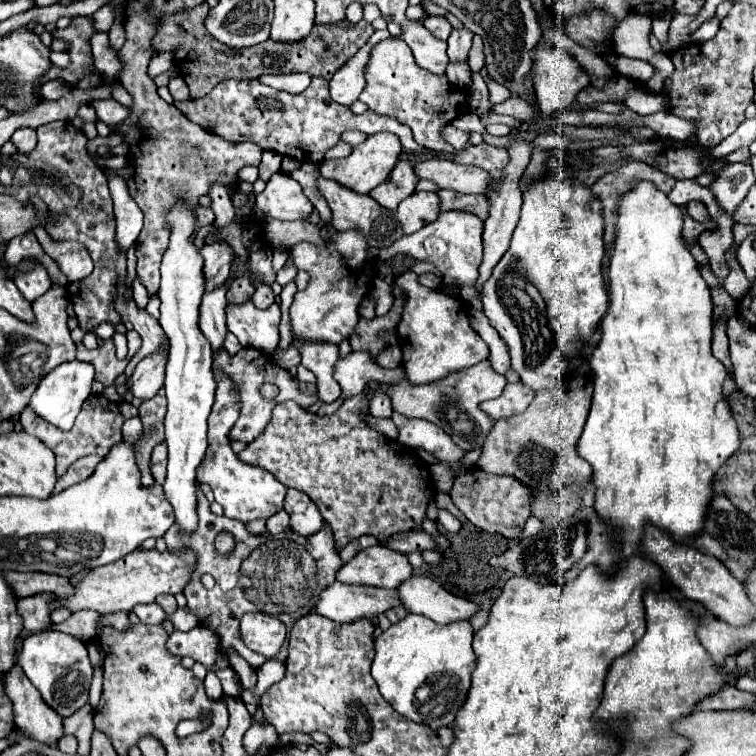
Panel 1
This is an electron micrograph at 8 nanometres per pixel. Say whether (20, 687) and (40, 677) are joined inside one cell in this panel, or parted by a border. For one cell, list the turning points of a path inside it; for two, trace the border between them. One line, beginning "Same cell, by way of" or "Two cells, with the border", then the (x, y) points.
Two cells, with the border (16, 664), (22, 668), (27, 679), (38, 689), (38, 692), (42, 695), (42, 700), (63, 719)

